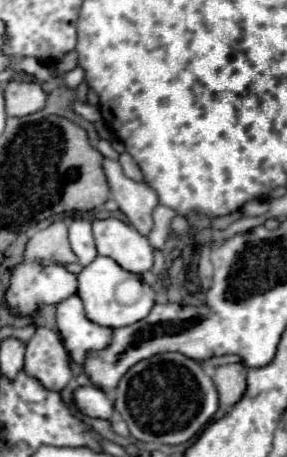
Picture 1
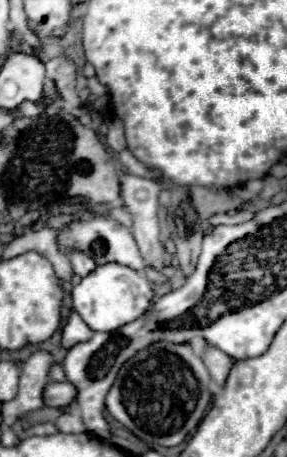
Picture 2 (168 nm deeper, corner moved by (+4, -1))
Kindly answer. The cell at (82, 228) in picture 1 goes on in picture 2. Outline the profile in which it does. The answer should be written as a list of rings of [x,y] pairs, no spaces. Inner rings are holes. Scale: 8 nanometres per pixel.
[[[71,252],[69,258],[71,258],[73,272],[79,274],[79,276],[87,276],[97,268],[97,264],[89,256],[83,256],[83,252]]]

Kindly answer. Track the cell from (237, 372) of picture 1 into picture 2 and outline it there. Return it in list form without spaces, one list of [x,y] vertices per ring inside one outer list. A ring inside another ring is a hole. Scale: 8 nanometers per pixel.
[[[205,344],[205,348],[203,348],[203,362],[205,362],[211,378],[219,386],[223,386],[223,380],[227,380],[227,372],[231,370],[233,360],[225,352],[221,352],[219,348]]]

